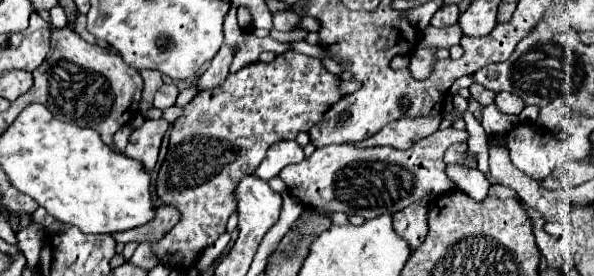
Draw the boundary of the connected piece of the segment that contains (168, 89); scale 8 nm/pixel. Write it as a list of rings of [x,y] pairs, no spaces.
[[[163,84],[159,88],[159,92],[155,94],[155,108],[165,110],[165,108],[173,106],[175,100],[177,100],[177,94],[179,94],[179,90],[177,90],[175,84]]]

